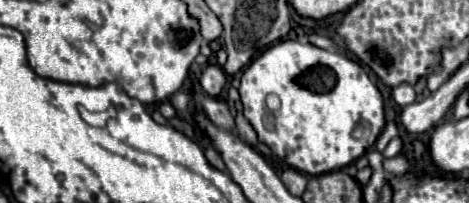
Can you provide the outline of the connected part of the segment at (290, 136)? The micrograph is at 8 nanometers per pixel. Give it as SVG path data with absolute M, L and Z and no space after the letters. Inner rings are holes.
M282 40L270 46L262 56L258 56L242 74L240 100L244 104L244 116L276 156L280 156L292 168L306 174L324 174L340 170L372 148L384 130L384 102L380 90L370 82L368 74L356 62L322 50L314 44L300 44L296 40ZM276 94L280 98L280 108L270 110L266 106L266 96Z

